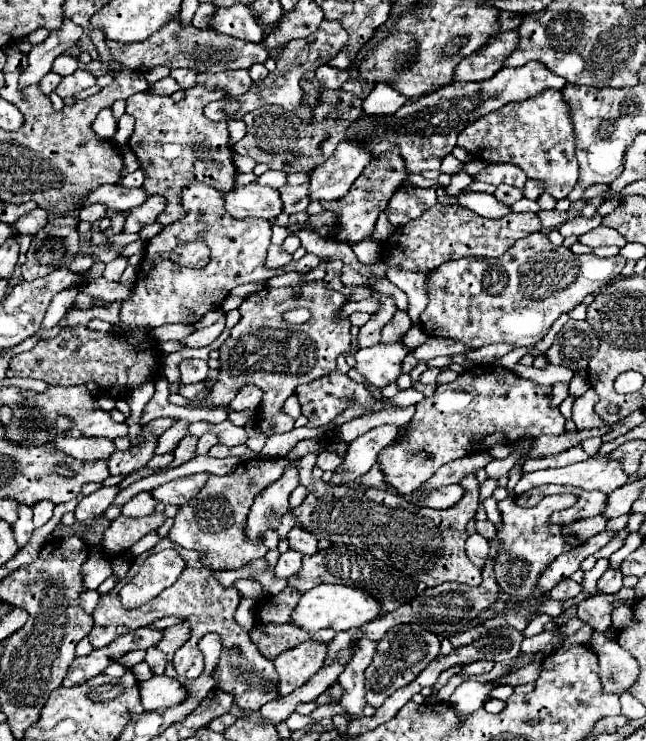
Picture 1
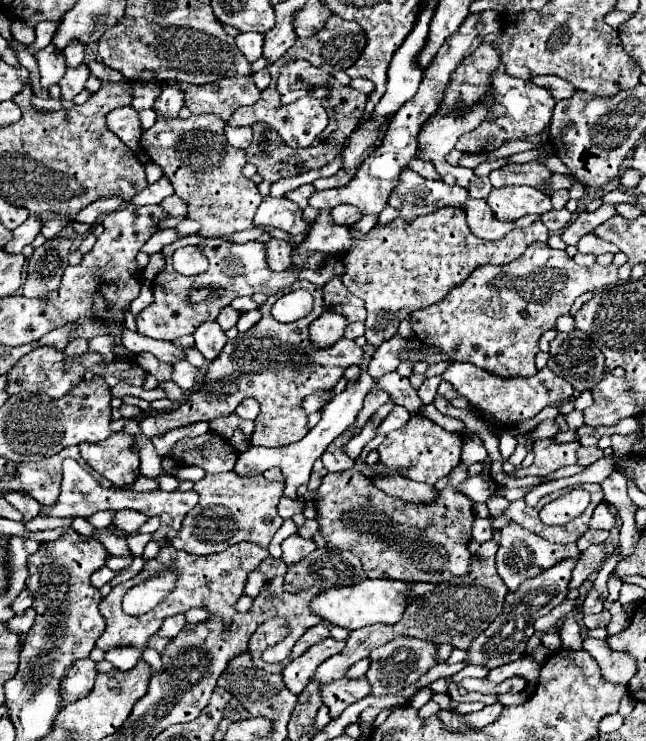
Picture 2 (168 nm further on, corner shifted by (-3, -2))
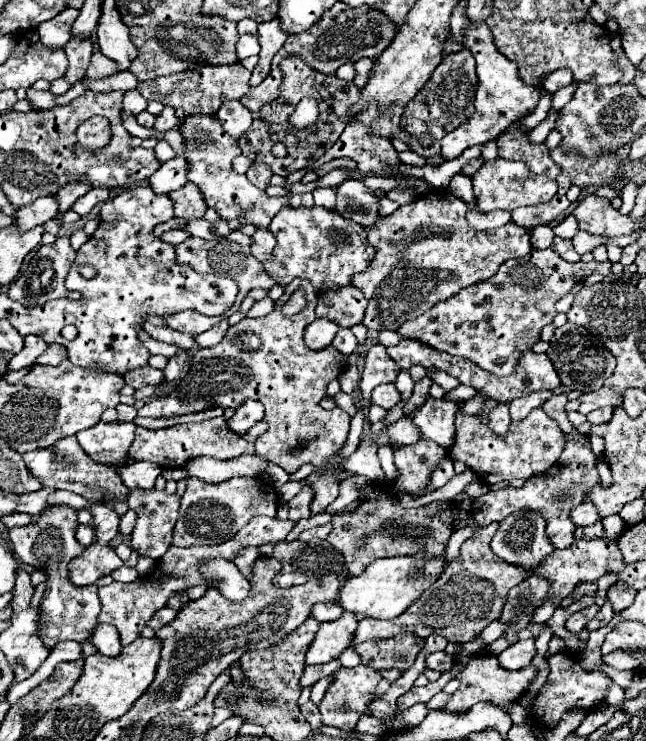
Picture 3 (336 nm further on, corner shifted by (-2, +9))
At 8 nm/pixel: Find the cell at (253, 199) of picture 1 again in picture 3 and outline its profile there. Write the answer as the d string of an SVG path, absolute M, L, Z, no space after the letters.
M284 206L272 218L270 230L276 234L278 244L272 252L272 260L264 262L264 268L280 286L286 286L290 280L294 280L294 276L312 280L318 292L334 286L346 286L350 284L352 274L362 272L376 252L370 244L366 244L364 226L320 206Z

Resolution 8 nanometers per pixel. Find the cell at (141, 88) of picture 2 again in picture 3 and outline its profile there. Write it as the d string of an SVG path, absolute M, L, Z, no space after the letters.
M118 72L110 78L104 78L98 82L84 78L84 82L90 86L90 90L96 90L96 92L112 92L112 90L128 92L128 90L134 90L138 86L138 78L132 76L132 72Z

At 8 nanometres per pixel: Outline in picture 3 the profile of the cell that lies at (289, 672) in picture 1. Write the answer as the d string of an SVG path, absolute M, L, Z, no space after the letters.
M344 612L334 622L320 624L320 630L316 632L314 642L306 652L306 664L308 666L324 664L338 658L348 648L356 626L358 626L358 618L350 612Z

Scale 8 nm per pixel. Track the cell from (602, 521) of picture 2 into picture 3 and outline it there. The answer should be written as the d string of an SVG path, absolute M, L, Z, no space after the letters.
M590 500L582 502L580 506L576 506L570 516L572 516L576 526L588 526L588 524L596 524L600 520L600 514L598 514L596 506Z

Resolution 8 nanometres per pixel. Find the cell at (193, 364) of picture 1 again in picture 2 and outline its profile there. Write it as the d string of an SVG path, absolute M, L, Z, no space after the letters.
M177 361L175 365L173 365L173 381L183 389L183 391L193 391L193 389L197 389L197 375L199 375L199 371L197 371L197 367L193 367L193 365L189 365L187 361Z

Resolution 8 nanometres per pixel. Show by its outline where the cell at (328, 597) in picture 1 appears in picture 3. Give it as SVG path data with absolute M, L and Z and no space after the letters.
M400 556L400 558L382 558L372 562L362 574L350 576L338 594L338 604L356 614L358 618L396 618L400 616L420 594L434 584L434 580L444 570L444 556L440 558L424 558L416 556Z

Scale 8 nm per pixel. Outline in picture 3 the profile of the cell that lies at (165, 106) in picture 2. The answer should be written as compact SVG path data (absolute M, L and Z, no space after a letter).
M164 106L164 110L156 116L154 128L160 130L160 132L164 132L164 130L170 130L170 128L174 128L174 126L178 126L178 124L180 124L180 118L174 116L174 108Z

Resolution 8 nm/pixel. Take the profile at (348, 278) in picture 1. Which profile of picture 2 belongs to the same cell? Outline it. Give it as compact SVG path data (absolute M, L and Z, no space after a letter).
M443 207L413 221L399 217L387 225L377 225L369 233L351 229L353 245L343 257L347 273L341 281L355 297L365 301L365 339L369 345L379 347L397 333L403 319L419 309L439 303L477 267L509 265L513 259L521 257L529 245L537 241L545 243L547 239L547 227L541 221L535 221L529 227L515 227L503 239L483 241L469 231L461 207Z

